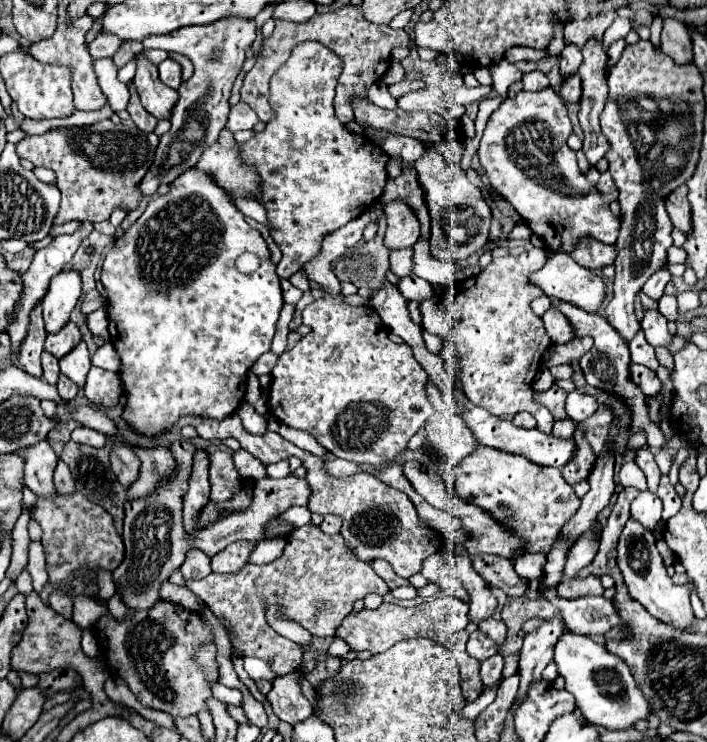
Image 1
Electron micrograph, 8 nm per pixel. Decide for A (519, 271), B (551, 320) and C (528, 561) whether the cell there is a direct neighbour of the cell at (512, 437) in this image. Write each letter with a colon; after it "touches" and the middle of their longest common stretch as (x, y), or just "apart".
A: touches (480, 406)
B: apart
C: apart

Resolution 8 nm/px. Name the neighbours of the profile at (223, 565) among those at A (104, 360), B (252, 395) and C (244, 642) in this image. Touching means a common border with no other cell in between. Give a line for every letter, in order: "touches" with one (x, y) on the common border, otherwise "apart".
A: apart
B: apart
C: touches (229, 572)

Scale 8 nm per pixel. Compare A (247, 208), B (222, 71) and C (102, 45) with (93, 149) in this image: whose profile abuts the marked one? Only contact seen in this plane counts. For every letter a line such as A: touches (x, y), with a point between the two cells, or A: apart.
A: apart
B: touches (148, 169)
C: apart

